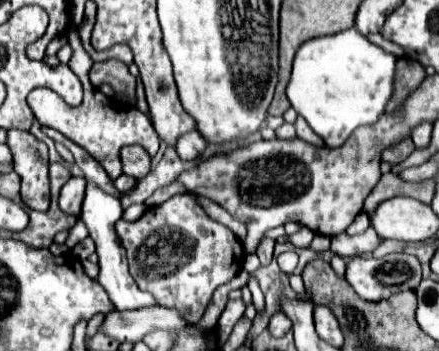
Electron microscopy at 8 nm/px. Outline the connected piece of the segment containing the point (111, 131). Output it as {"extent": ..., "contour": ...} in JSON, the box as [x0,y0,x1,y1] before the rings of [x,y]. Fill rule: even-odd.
{"extent":[27,31,159,179],"contour":[[[69,31],[69,45],[73,49],[73,55],[69,59],[69,67],[71,71],[79,77],[81,85],[83,85],[83,103],[77,107],[67,105],[63,99],[59,99],[59,95],[47,87],[39,87],[33,89],[27,97],[27,103],[35,115],[35,119],[45,125],[51,127],[55,131],[61,131],[67,139],[71,139],[73,143],[79,143],[79,147],[83,147],[85,151],[91,151],[91,155],[95,155],[95,159],[99,159],[99,163],[103,163],[103,167],[107,167],[107,173],[111,175],[111,179],[117,179],[121,175],[121,159],[119,159],[119,151],[125,145],[141,145],[151,157],[157,153],[159,149],[159,137],[153,129],[151,119],[141,113],[137,107],[129,107],[123,105],[119,101],[113,101],[111,97],[103,95],[97,87],[93,87],[89,83],[89,69],[93,65],[91,57],[85,53],[77,31]]]}

